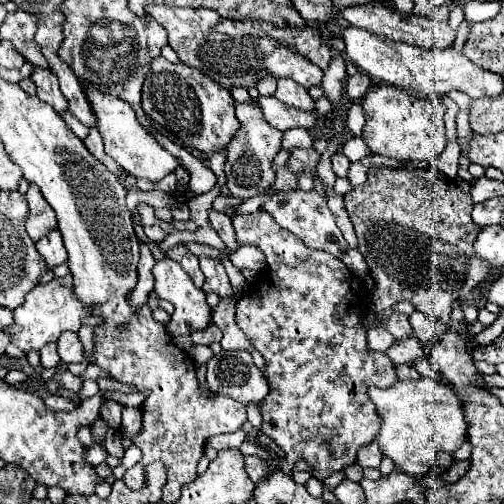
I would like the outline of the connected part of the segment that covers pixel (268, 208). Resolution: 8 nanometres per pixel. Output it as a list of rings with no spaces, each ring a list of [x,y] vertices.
[[[317,191],[275,193],[261,205],[261,211],[269,213],[283,229],[287,229],[293,235],[297,235],[299,239],[303,239],[303,243],[307,243],[311,249],[321,249],[321,251],[327,251],[327,253],[335,255],[337,259],[341,259],[355,275],[369,273],[369,267],[367,267],[363,255],[357,249],[349,247],[349,243],[343,239],[339,227],[335,225],[335,217],[331,215],[331,211],[327,207],[327,199],[321,197]]]

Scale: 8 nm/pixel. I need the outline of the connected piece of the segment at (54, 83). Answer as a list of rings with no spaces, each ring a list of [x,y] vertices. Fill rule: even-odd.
[[[35,67],[31,79],[35,81],[37,85],[37,97],[45,103],[49,103],[55,111],[63,113],[67,111],[67,99],[63,97],[61,89],[59,89],[59,81],[55,75],[51,75],[49,69],[41,69],[41,67]]]

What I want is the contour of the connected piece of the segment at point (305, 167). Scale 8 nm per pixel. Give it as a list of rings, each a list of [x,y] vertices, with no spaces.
[[[311,147],[311,149],[291,149],[291,155],[289,155],[289,161],[287,161],[287,169],[293,173],[293,175],[301,175],[303,171],[311,171],[313,179],[315,181],[321,181],[317,177],[317,163],[319,163],[321,155]]]

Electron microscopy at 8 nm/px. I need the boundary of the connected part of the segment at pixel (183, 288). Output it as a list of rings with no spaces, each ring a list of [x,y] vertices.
[[[163,259],[163,261],[157,261],[155,267],[153,267],[153,277],[155,277],[155,287],[153,291],[157,293],[159,299],[167,299],[175,305],[175,311],[171,315],[171,321],[167,325],[167,331],[171,337],[177,337],[177,335],[189,335],[193,331],[199,331],[199,329],[205,329],[209,323],[211,323],[211,307],[207,305],[207,299],[205,299],[205,293],[203,289],[197,289],[193,283],[191,283],[191,277],[179,267],[179,263],[171,261],[171,259]]]

